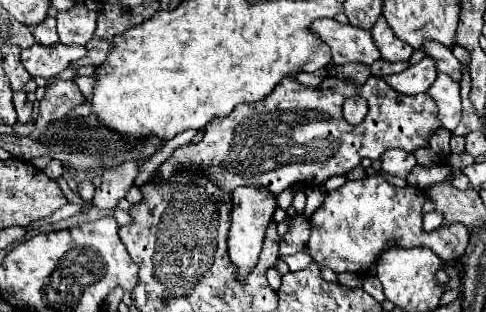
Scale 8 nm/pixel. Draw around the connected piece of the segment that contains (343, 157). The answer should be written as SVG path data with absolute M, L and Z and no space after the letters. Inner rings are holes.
M284 77L280 85L276 85L268 97L264 97L264 101L256 101L256 105L240 105L228 117L210 121L204 139L200 143L190 143L176 149L172 159L166 161L166 165L170 163L172 169L164 173L164 167L160 165L160 173L164 179L168 179L178 169L204 169L228 193L232 193L232 189L238 185L264 185L272 189L272 193L280 195L290 185L324 185L328 177L346 175L352 171L364 157L380 159L386 149L404 149L412 153L418 147L426 147L434 131L440 127L442 125L436 117L436 105L432 105L428 93L406 97L388 87L380 77L370 77L364 85L360 85L360 89L348 85L348 81L336 81L334 77L326 77L320 87L304 87L294 77ZM354 95L362 95L368 101L368 115L356 127L350 125L342 115L344 101Z

